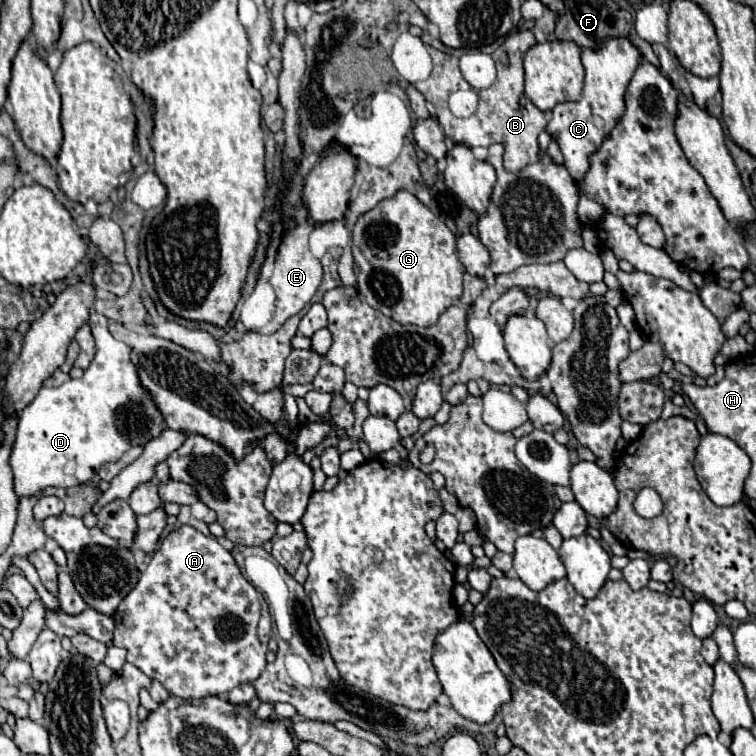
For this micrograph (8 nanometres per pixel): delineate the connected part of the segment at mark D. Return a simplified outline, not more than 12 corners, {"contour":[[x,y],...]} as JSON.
{"contour":[[92,312],[84,376],[18,412],[18,496],[90,482],[164,430]]}

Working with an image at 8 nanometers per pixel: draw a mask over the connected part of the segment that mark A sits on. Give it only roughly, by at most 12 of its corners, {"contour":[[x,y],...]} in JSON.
{"contour":[[180,526],[120,602],[114,646],[184,700],[266,668],[264,596]]}

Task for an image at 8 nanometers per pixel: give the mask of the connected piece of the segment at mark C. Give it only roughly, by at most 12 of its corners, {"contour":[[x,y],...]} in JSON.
{"contour":[[628,38],[584,50],[582,98],[546,132],[580,182],[622,118],[640,64]]}

